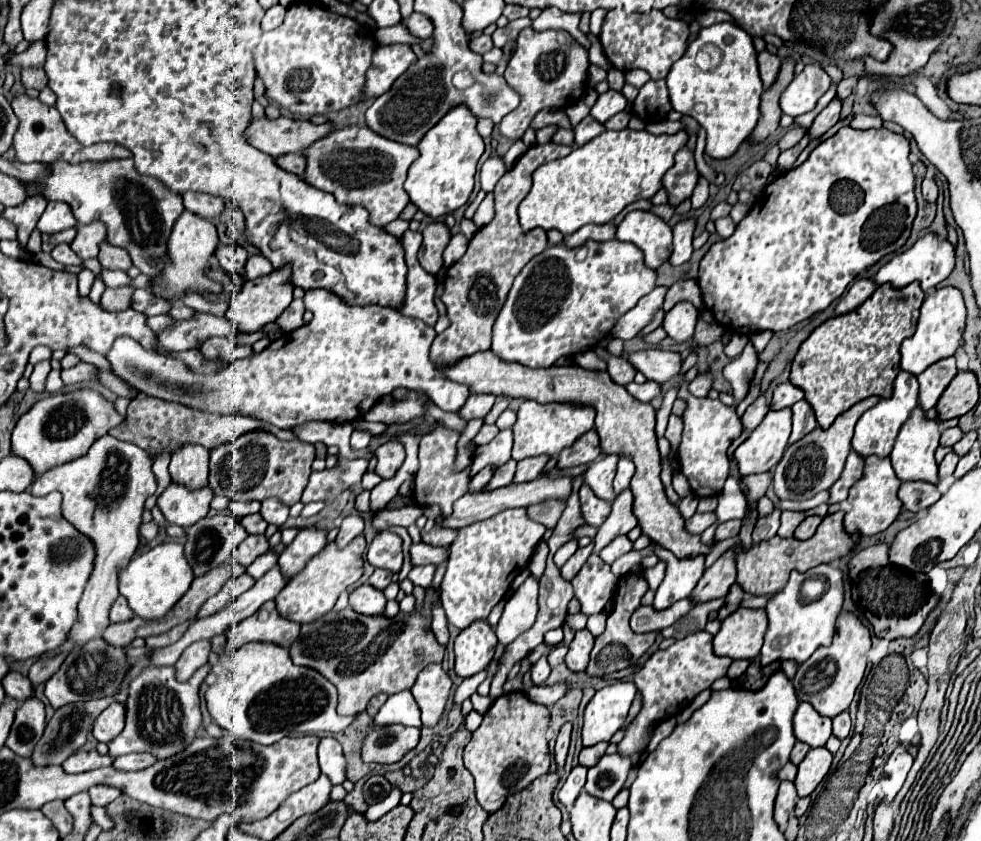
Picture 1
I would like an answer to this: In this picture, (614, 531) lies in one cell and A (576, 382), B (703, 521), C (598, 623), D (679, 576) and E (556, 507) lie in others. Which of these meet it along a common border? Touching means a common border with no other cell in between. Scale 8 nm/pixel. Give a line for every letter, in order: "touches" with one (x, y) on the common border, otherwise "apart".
A: touches (632, 505)
B: apart
C: apart
D: apart
E: apart

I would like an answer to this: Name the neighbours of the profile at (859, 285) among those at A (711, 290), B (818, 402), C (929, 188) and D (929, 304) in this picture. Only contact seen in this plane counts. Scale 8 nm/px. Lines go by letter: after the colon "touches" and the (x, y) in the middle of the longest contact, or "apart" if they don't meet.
A: touches (849, 285)
B: touches (858, 305)
C: apart
D: apart

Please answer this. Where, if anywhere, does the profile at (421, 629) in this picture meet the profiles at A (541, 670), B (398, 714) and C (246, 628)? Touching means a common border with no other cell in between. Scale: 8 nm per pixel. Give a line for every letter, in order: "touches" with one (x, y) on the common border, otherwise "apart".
A: apart
B: touches (399, 690)
C: touches (296, 637)

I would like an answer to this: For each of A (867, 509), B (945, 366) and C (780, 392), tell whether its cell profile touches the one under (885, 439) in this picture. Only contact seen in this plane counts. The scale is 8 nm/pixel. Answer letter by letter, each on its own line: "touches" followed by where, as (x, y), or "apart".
A: touches (877, 456)
B: touches (918, 389)
C: apart

